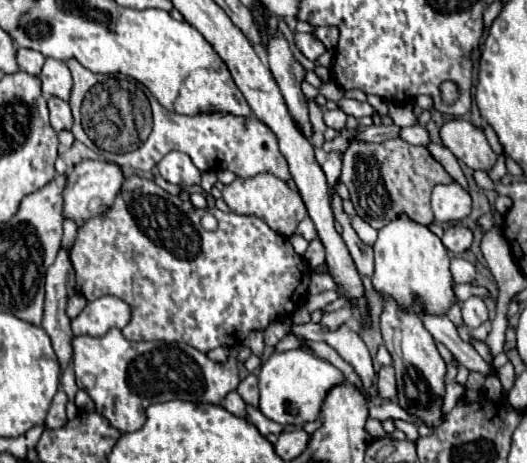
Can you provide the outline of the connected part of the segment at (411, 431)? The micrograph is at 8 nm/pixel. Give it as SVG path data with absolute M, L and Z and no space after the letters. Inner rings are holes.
M395 421L395 427L397 427L397 429L401 429L401 431L407 435L407 441L417 443L419 433L417 433L417 427L415 427L413 423L407 423L407 421Z

